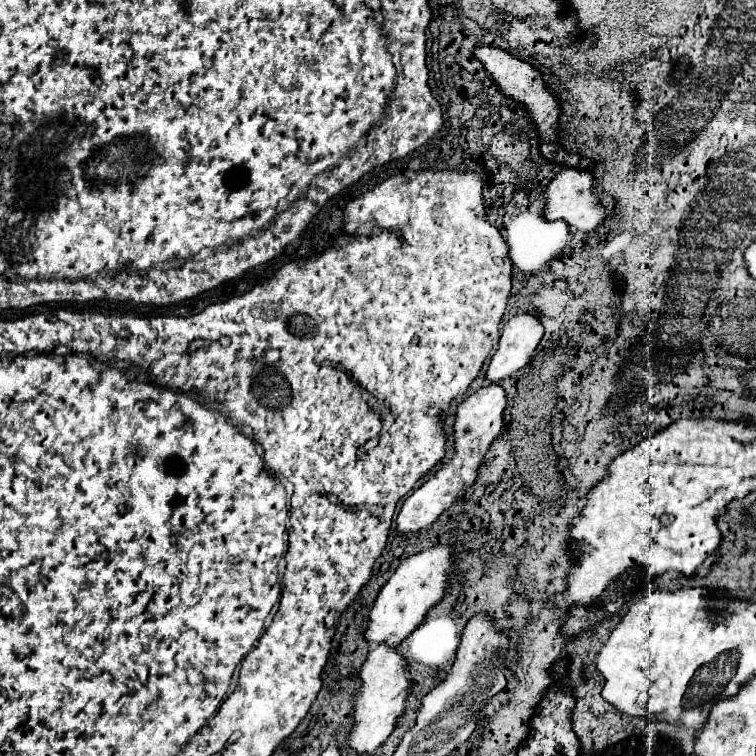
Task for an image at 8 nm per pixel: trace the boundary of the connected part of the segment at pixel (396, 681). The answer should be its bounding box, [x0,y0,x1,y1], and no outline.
[348,645,410,755]

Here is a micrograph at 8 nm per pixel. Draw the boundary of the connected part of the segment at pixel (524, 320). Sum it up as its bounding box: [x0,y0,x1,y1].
[486,313,544,383]

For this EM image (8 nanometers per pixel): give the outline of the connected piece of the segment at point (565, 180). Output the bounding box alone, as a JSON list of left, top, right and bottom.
[542,169,606,233]

